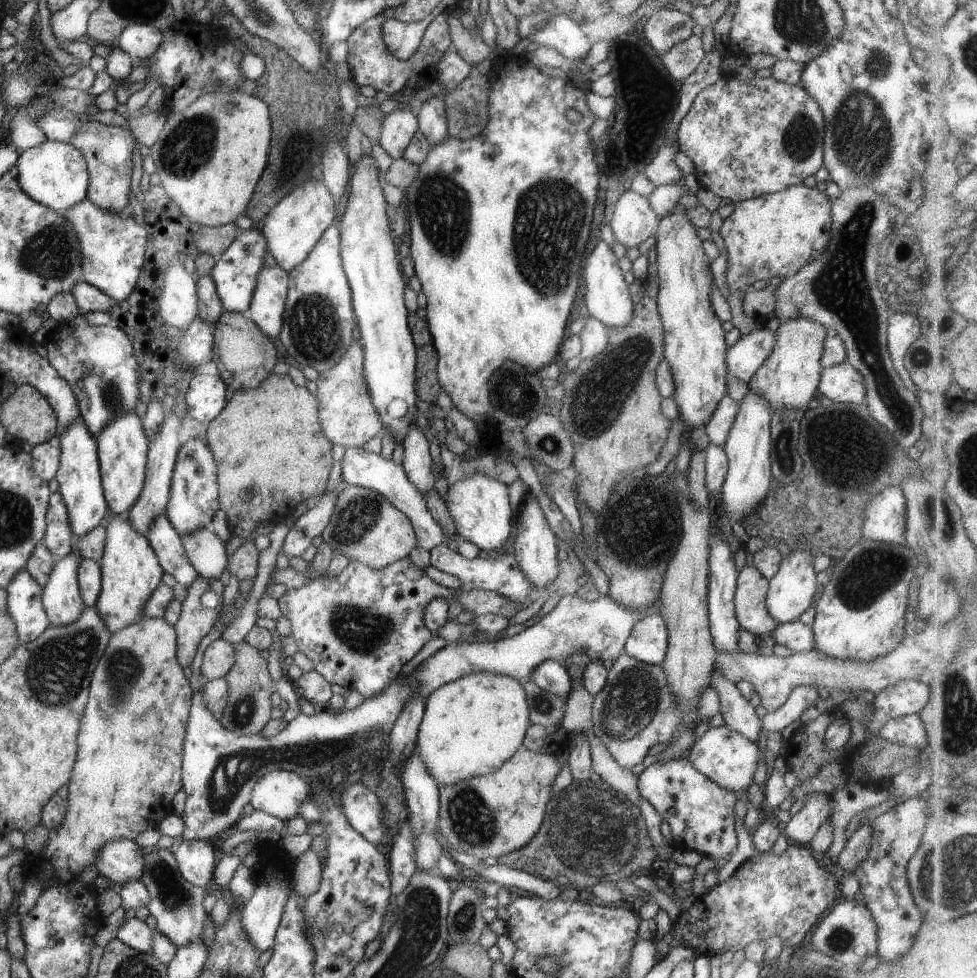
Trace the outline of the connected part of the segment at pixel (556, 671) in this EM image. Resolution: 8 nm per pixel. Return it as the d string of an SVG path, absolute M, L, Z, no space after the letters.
M551 659L540 662L530 672L529 680L541 690L564 701L570 693L570 674L564 665Z

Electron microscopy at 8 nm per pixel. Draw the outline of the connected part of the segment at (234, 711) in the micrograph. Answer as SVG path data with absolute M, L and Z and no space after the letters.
M247 643L235 644L235 660L229 672L224 676L228 686L225 706L219 717L220 725L225 730L231 731L236 737L259 733L267 724L271 714L269 696L274 692L274 682L270 680L266 669L266 660L259 656L256 648Z

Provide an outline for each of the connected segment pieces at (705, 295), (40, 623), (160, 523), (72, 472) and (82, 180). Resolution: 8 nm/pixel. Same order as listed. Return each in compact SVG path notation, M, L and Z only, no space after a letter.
M677 204L663 218L658 219L654 235L658 281L656 307L664 330L662 360L669 365L674 384L671 398L676 402L678 415L690 426L690 432L693 427L707 422L719 400L726 394L727 372L724 356L727 346L721 321L715 316L710 303L710 289L714 286L709 269L710 260L701 247L702 240L695 233L697 228L687 218L686 209Z
M25 569L14 576L4 588L6 591L7 610L16 626L20 642L26 643L37 639L50 625L42 605L42 588Z
M160 514L150 524L145 538L156 554L159 566L184 586L189 587L198 574L187 560L182 538L167 520L166 514Z
M77 418L69 427L64 428L63 432L57 434L60 446L59 466L55 473L55 480L58 484L59 494L62 496L63 502L68 516L68 523L73 536L73 546L71 552L75 552L77 539L86 535L92 528L95 528L105 510L109 509L106 505L101 477L98 467L97 449L94 438L87 430L85 423L81 418Z
M43 141L20 151L16 160L18 182L23 192L58 213L86 198L88 172L83 155L69 143Z

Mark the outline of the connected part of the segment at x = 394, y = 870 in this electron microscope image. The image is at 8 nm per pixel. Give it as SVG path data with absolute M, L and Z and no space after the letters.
M402 823L391 845L388 861L390 873L389 892L391 897L399 895L399 892L409 883L416 869L412 859L414 848L411 842L411 833L408 823Z

